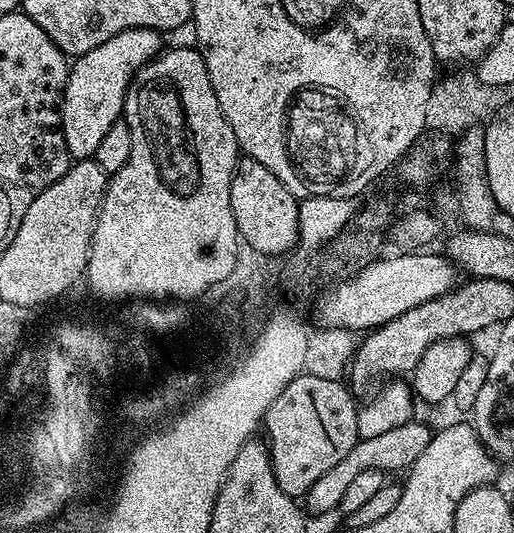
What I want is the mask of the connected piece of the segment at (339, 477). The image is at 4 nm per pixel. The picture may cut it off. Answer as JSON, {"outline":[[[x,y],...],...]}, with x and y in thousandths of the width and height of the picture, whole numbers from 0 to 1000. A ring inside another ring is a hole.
{"outline":[[[802,788],[780,795],[780,803],[765,803],[763,809],[749,811],[743,818],[700,822],[687,841],[679,841],[679,850],[654,874],[640,878],[640,886],[632,886],[632,893],[625,893],[625,901],[617,901],[601,916],[601,923],[593,931],[593,949],[595,942],[599,949],[595,949],[595,955],[599,959],[605,955],[613,964],[636,964],[642,957],[658,959],[663,931],[671,931],[681,904],[691,895],[702,893],[702,886],[712,882],[790,884],[807,869],[811,856],[819,856],[819,848],[827,848],[827,841],[835,841],[840,812],[840,801],[835,803],[827,794],[813,792],[813,788]]]}

